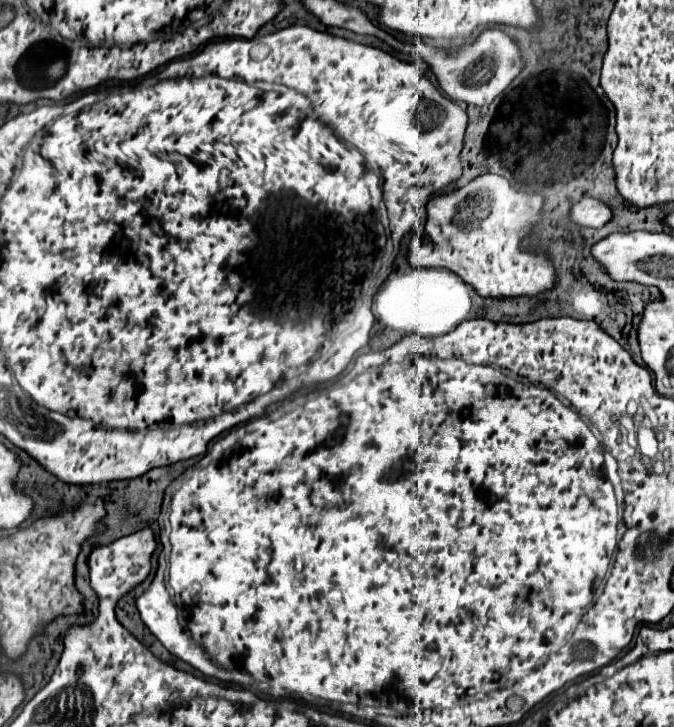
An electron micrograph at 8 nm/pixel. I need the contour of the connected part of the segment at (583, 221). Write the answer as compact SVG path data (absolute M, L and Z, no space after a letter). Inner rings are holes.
M596 198L580 200L578 204L572 206L572 212L570 212L572 222L588 228L602 228L606 222L612 220L612 216L614 216L612 208Z

